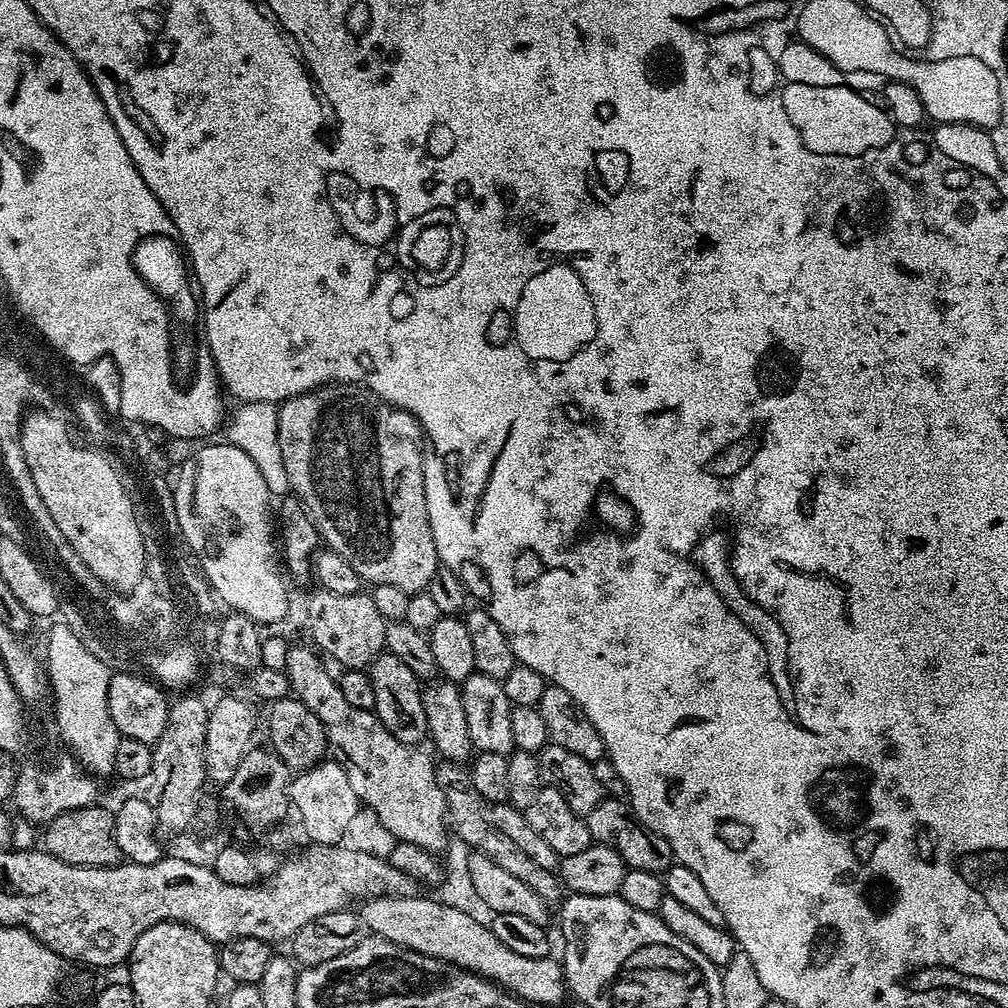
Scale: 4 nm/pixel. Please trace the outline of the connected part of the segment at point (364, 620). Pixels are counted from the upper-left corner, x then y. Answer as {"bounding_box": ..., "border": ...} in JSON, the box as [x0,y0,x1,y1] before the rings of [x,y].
{"bounding_box":[308,590,387,669],"border":[[[323,590],[313,593],[308,600],[308,632],[312,635],[311,643],[325,657],[328,655],[330,659],[337,660],[341,669],[367,669],[385,651],[387,628],[382,614],[378,614],[374,607],[371,595],[364,590],[354,594],[330,594]]]}

